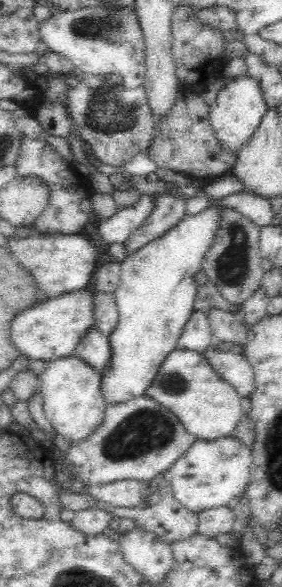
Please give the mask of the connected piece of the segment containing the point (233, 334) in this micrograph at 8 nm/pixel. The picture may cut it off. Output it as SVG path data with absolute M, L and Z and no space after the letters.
M211 309L207 314L212 336L232 349L234 345L247 345L249 327L243 324L241 316L231 311Z

